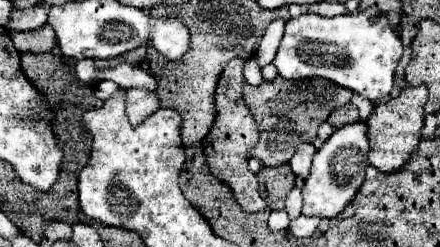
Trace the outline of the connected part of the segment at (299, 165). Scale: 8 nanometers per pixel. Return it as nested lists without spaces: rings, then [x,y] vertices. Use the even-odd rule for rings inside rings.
[[[301,144],[301,146],[297,148],[297,152],[293,154],[293,158],[291,158],[291,162],[289,162],[289,166],[291,166],[291,170],[293,170],[295,176],[299,176],[299,178],[303,178],[303,180],[309,176],[313,154],[315,154],[313,144]]]

